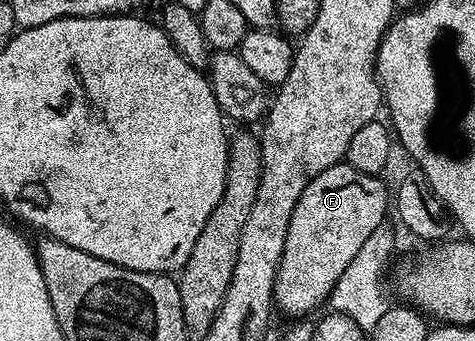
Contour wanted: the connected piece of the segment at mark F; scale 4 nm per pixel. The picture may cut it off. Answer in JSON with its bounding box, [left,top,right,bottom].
[272,161,390,317]

